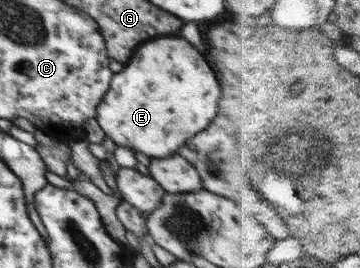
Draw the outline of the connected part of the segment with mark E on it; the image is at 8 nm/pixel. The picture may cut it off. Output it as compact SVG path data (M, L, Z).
M159 37L143 43L135 51L133 59L124 64L123 71L113 74L109 89L98 106L95 119L105 135L116 145L135 149L149 157L167 157L173 155L179 147L185 145L187 139L203 131L213 121L213 117L217 115L219 97L221 87L205 57L189 41L181 37Z

